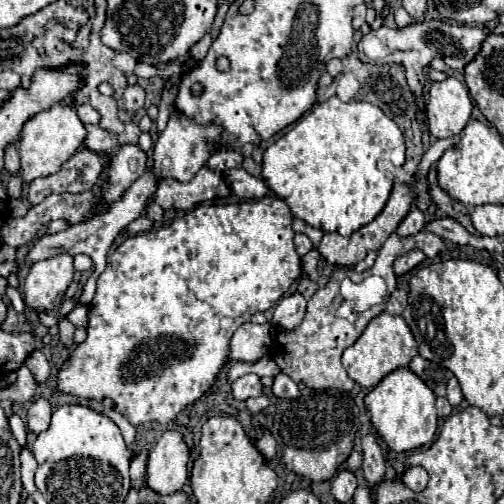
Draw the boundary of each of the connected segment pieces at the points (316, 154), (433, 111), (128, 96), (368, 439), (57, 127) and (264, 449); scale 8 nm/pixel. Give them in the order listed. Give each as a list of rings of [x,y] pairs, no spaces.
[[[332,97],[300,117],[286,135],[264,151],[262,179],[280,199],[288,203],[294,217],[312,227],[322,227],[326,233],[336,231],[348,237],[356,229],[368,225],[384,209],[394,185],[394,169],[402,165],[404,135],[398,125],[386,117],[384,111],[380,111],[380,107],[366,101],[344,103],[338,97]]]
[[[448,77],[428,91],[428,129],[436,139],[458,135],[472,115],[470,93],[464,83]]]
[[[134,85],[134,87],[126,87],[126,91],[124,91],[124,99],[126,99],[126,103],[124,103],[124,107],[128,109],[128,111],[138,111],[138,109],[142,109],[144,107],[144,89],[140,87],[140,85]]]
[[[368,433],[362,437],[362,457],[364,457],[364,463],[362,463],[364,477],[372,483],[380,483],[384,479],[386,461],[380,445],[376,443],[376,435]]]
[[[54,105],[46,111],[40,111],[32,119],[28,119],[22,127],[22,135],[18,139],[20,153],[20,179],[22,183],[32,183],[38,177],[48,177],[60,169],[64,161],[68,161],[86,137],[86,129],[78,119],[76,111],[68,105]]]
[[[266,431],[264,437],[260,437],[260,439],[256,441],[256,449],[258,449],[268,461],[272,461],[272,459],[276,457],[276,441],[274,441],[274,437]]]

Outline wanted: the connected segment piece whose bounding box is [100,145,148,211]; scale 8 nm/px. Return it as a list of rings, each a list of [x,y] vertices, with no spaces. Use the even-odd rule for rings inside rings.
[[[138,145],[120,147],[118,155],[112,157],[112,163],[108,169],[108,185],[102,195],[104,203],[100,211],[104,209],[104,205],[120,199],[122,193],[128,189],[128,185],[146,171],[146,161],[148,161],[148,155]]]

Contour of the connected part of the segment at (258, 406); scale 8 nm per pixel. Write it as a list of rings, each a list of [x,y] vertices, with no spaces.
[[[264,395],[254,397],[254,399],[248,399],[246,401],[246,407],[248,407],[248,411],[250,411],[250,415],[252,417],[256,417],[258,413],[262,413],[264,409],[266,409],[271,404]]]

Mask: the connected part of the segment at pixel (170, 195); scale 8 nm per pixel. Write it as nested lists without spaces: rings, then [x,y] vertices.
[[[202,167],[194,175],[194,179],[188,183],[180,183],[178,179],[172,179],[172,177],[160,179],[154,201],[164,211],[168,211],[168,209],[190,211],[192,207],[200,205],[202,201],[212,201],[212,199],[228,197],[228,195],[232,195],[232,189],[230,189],[226,177],[218,171]]]

